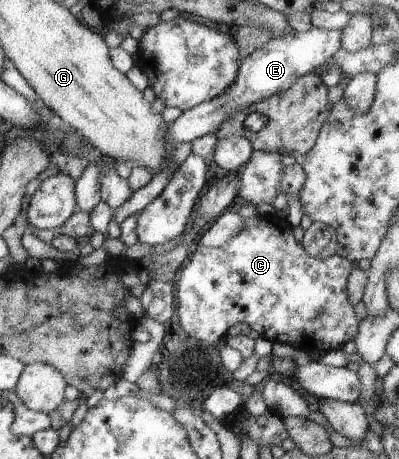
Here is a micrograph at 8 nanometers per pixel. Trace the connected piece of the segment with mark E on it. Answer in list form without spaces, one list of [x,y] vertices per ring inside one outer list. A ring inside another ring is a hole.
[[[312,26],[306,32],[293,30],[293,33],[285,37],[267,41],[249,57],[240,61],[235,81],[222,95],[215,97],[212,101],[202,102],[196,107],[189,108],[182,113],[181,117],[177,117],[173,123],[167,125],[169,141],[191,144],[195,139],[209,133],[215,134],[223,121],[227,121],[241,109],[272,97],[275,93],[290,89],[299,77],[316,72],[329,57],[333,57],[342,49],[341,37],[343,37],[342,30],[325,30]]]

